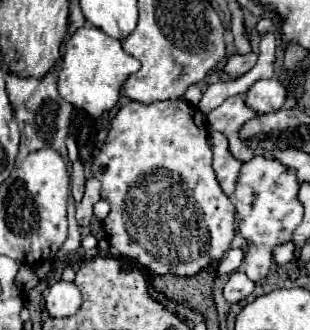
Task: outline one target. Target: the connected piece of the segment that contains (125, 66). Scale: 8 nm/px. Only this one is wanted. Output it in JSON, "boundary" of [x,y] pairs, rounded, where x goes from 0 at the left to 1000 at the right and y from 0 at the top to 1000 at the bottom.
{"boundary":[[[271,76],[245,88],[213,130],[200,209],[187,221],[187,276],[239,324],[271,330],[297,355],[323,355],[335,336],[355,336],[374,318],[387,294],[387,258],[419,221],[439,221],[445,209],[452,191],[426,167],[400,161],[381,118],[342,106],[316,82]]]}

